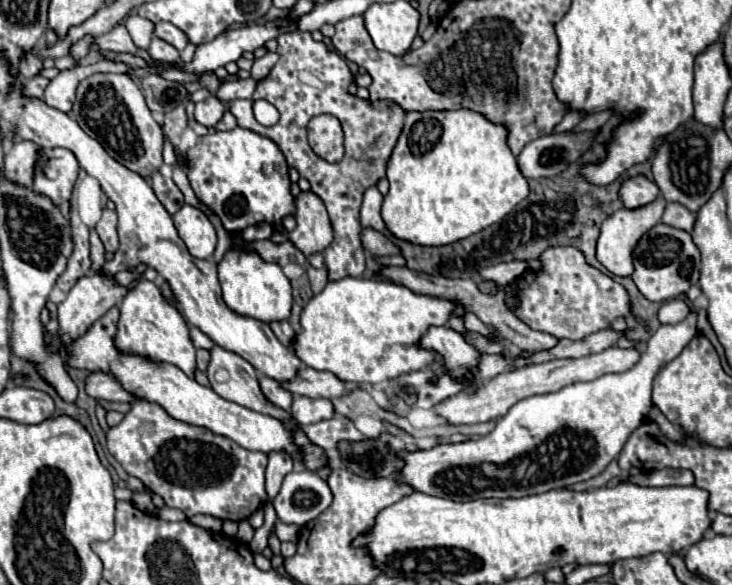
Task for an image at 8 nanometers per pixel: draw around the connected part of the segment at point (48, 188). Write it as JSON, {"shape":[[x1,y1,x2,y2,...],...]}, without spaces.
{"shape":[[46,149,36,167,34,191,50,197,56,205,68,203,78,169,78,159,70,149]]}

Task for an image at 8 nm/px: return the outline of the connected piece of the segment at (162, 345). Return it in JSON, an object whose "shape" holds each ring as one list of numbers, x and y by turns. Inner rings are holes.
{"shape":[[140,281,136,289,132,289,122,305,120,305,120,321,118,321,118,331,114,337,114,345,120,351,132,353,132,355,142,355,152,359,154,363,170,363,180,367,186,375,194,377,196,371,196,349,188,337,188,327,180,311,170,305,156,283,152,281]]}

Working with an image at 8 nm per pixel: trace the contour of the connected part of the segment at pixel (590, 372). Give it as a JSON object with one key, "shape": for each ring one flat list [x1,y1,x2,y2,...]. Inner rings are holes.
{"shape":[[610,347,606,351,594,353,594,355,586,355,580,359,552,359,546,363,538,363,538,365,530,365,530,367,520,367,514,371,504,371,502,375,490,379,488,383,484,383,482,387,476,389,476,393,466,393,460,391,458,395,446,399,446,403,438,403,436,413,444,415,450,423,454,425,462,425,462,423,486,423,494,417,502,417,506,415,506,411,532,395,542,395,542,393,552,393,562,389,564,385,572,385,578,381,592,381,598,379,606,373,618,373,618,371,628,371,636,365,636,361,640,359,638,349,630,347,630,349,620,349,620,347]]}

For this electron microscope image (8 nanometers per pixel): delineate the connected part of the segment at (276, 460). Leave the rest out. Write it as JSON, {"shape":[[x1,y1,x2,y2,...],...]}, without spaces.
{"shape":[[272,451,268,455,268,467,266,467,266,493,270,499,274,499,280,491,284,475,288,475,294,469,294,459,286,455,284,451]]}

